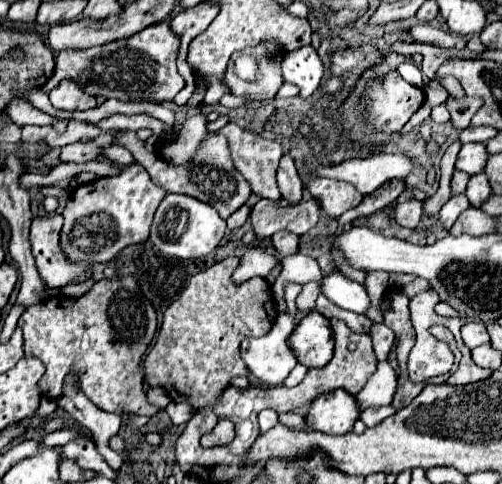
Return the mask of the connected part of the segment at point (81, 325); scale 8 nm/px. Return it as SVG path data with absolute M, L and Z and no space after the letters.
M136 277L100 279L88 295L78 299L56 295L30 305L18 325L24 331L24 353L46 363L46 373L38 383L44 397L60 397L68 371L78 371L80 389L104 411L148 417L160 411L146 401L142 391L142 357L156 333L156 309L140 295Z

